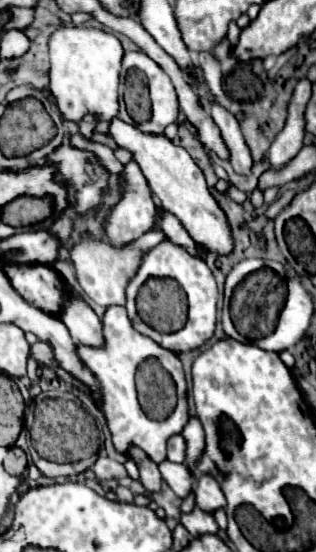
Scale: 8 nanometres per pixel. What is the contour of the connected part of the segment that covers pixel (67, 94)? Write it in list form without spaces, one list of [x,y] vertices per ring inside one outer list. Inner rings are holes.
[[[62,26],[50,36],[50,92],[56,100],[62,120],[76,122],[86,114],[98,118],[94,132],[108,136],[110,122],[118,116],[118,74],[124,50],[120,40],[98,28]]]

